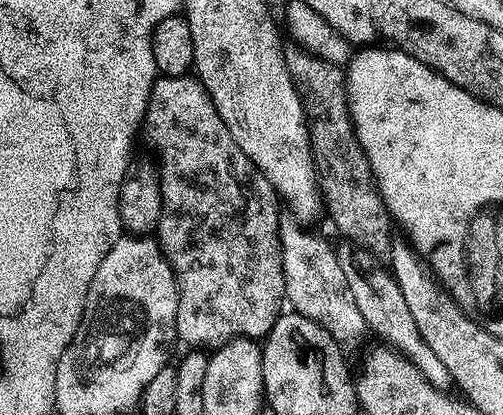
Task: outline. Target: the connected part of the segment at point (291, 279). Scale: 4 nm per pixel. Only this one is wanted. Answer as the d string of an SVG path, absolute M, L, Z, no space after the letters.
M294 216L279 217L279 241L283 251L283 273L285 274L285 300L292 309L313 322L317 322L340 345L355 344L369 336L369 329L361 311L354 304L353 293L346 282L345 271L341 270L336 249L329 241L307 232Z

